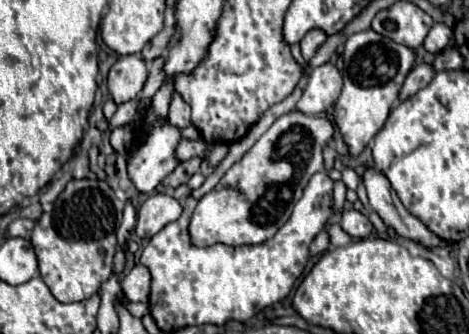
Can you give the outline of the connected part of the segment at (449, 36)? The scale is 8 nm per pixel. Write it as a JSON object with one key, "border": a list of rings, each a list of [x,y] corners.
{"border":[[[435,23],[433,29],[429,31],[427,39],[425,39],[425,49],[433,55],[441,53],[445,47],[449,47],[453,43],[453,29],[447,27],[445,23]]]}

